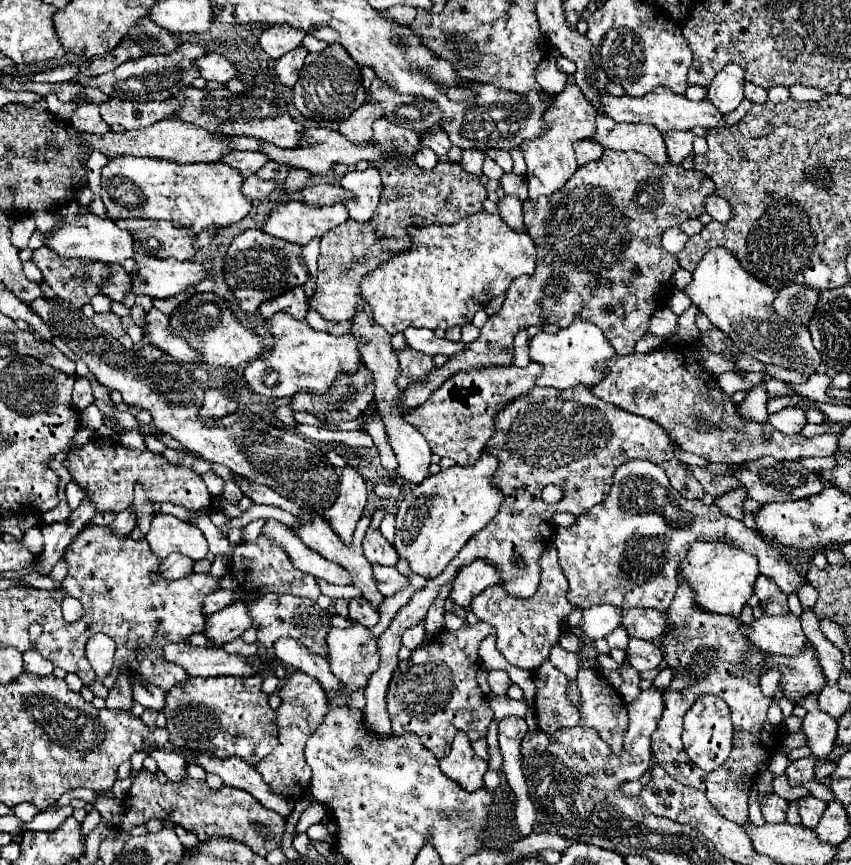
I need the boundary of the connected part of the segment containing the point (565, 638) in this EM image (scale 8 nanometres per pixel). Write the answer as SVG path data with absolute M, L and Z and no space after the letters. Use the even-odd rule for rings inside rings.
M563 632L560 635L559 645L568 650L568 652L582 652L582 642L572 634L572 632Z

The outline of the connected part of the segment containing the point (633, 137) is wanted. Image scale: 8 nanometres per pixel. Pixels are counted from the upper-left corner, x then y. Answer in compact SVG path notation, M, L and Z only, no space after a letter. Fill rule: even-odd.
M598 114L594 140L600 146L608 146L612 150L640 152L648 156L656 166L670 162L660 130L648 124L616 124L610 116Z

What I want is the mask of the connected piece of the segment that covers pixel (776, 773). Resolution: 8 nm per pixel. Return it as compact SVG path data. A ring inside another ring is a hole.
M776 751L776 754L770 758L769 770L773 774L773 777L779 777L785 774L786 768L789 764L789 760L786 753L782 751Z

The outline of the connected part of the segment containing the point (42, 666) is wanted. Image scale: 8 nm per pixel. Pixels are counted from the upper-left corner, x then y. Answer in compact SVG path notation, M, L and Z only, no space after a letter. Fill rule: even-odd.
M28 650L28 652L24 652L24 668L26 670L30 670L32 674L36 674L36 676L46 676L46 674L52 674L52 670L54 670L54 666L52 666L52 662L50 660L46 660L38 650Z

